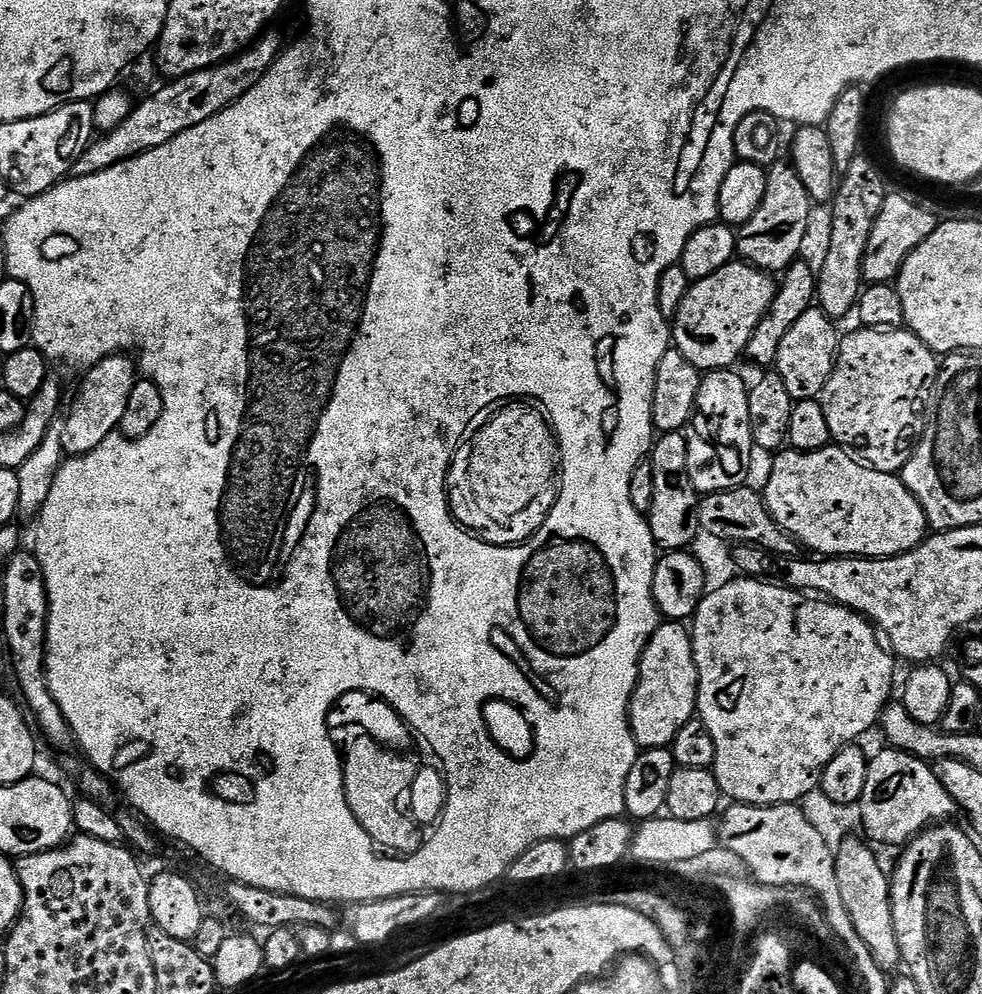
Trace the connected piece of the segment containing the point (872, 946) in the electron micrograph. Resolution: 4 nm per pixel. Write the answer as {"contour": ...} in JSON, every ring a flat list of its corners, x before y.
{"contour":[[849,838,844,840,836,854,836,873,838,874,838,887,842,890,842,902,846,902,846,910,850,910,850,918,854,922,854,930,858,930,858,936,870,950,870,954,882,971,889,974,895,973,897,967,901,967,900,946,898,934,894,930,894,918,892,917,892,886,889,873,884,872,880,860,875,856,873,845,860,838]]}

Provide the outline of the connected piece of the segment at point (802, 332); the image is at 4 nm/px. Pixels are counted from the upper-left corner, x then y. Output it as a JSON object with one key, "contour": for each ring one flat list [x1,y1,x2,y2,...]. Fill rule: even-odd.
{"contour":[[813,306,792,329,787,332,782,347,778,349,778,358,774,365,775,375,786,382,786,390,790,390,793,401,815,400,824,392,826,382,830,382,830,374,836,365,836,355,840,352,841,333,836,333,837,325,819,307]]}

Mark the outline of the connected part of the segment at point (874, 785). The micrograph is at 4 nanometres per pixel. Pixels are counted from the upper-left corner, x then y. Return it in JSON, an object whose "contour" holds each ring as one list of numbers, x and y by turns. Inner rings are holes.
{"contour":[[891,746,885,749,885,752,873,755,868,761,866,790,862,790,859,803,862,832,873,845,904,846,929,825,951,821,952,815,957,815,958,809,954,798,946,794,946,786,942,786,936,776,935,767,929,761,899,752]]}

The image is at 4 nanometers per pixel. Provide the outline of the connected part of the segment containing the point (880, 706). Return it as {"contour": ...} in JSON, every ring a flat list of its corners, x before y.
{"contour":[[736,579,740,580,732,580,713,592,711,589,701,600,690,621,694,662,698,666,700,679,698,718,706,726,706,730,710,730,710,738,714,738,716,781,721,793,727,799,729,796,729,801,737,804,796,804,802,801,806,794,818,788,820,775,824,773,824,767,832,761,834,754,855,745,859,736,866,735,871,728,875,729,879,725,885,708,893,699,892,679,896,676,897,661,882,643,872,621,859,616,854,610,843,608,842,605,831,603,824,598,809,598,803,592,795,592,782,586,770,586,761,580]]}

